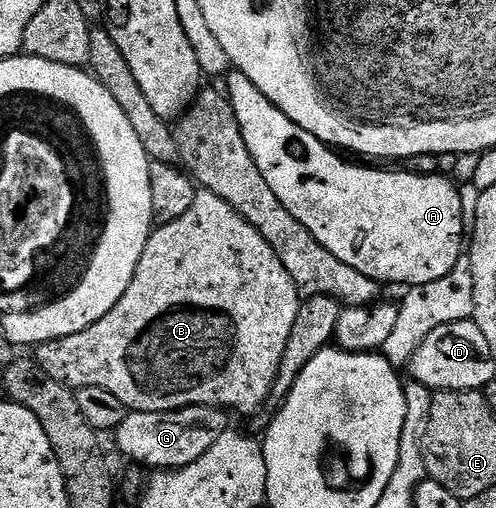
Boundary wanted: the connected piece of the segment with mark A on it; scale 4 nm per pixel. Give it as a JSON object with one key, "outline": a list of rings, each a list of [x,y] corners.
{"outline":[[[233,71],[228,74],[227,78],[229,80],[229,102],[233,105],[235,115],[241,124],[241,134],[247,143],[247,149],[251,151],[251,157],[255,159],[263,179],[267,179],[267,187],[271,187],[271,191],[275,191],[279,203],[283,203],[283,207],[287,207],[287,211],[291,211],[291,215],[295,215],[295,219],[299,219],[299,223],[303,223],[303,227],[307,227],[307,231],[311,231],[311,235],[315,235],[315,239],[319,239],[319,243],[323,247],[327,247],[327,251],[331,251],[331,255],[335,255],[335,259],[339,259],[339,263],[347,263],[347,267],[355,267],[355,271],[363,271],[363,275],[367,275],[372,281],[378,283],[390,281],[393,285],[405,285],[404,287],[435,283],[435,279],[443,279],[443,275],[447,275],[447,271],[451,271],[451,267],[455,267],[455,263],[463,255],[463,246],[467,241],[467,209],[461,206],[461,193],[452,185],[453,181],[448,176],[434,175],[432,172],[388,173],[385,169],[368,169],[365,165],[352,165],[351,162],[344,161],[340,157],[340,155],[342,156],[340,152],[334,151],[318,137],[303,131],[303,127],[299,127],[291,119],[287,119],[287,115],[283,115],[283,111],[279,111],[279,107],[271,104],[267,95],[263,95],[263,91],[259,91],[259,87],[255,87],[255,83],[251,83],[251,79],[247,79],[247,75]]]}

